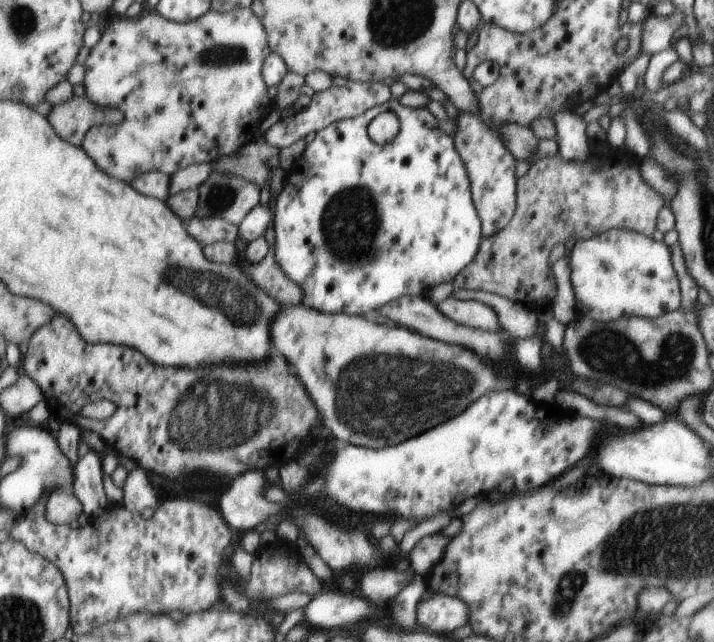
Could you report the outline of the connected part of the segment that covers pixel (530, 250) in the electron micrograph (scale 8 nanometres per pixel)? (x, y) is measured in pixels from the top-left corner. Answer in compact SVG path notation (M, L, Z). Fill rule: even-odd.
M557 154L545 157L533 164L528 172L520 177L520 202L516 207L515 218L498 235L483 238L479 254L456 276L456 289L483 290L530 306L533 310L551 306L556 298L557 285L550 272L550 252L556 244L565 243L570 236L576 241L591 239L593 236L610 231L611 228L625 228L644 232L652 237L658 227L658 214L665 205L664 197L643 179L638 160L618 160L600 156L600 164L592 162L572 162Z

